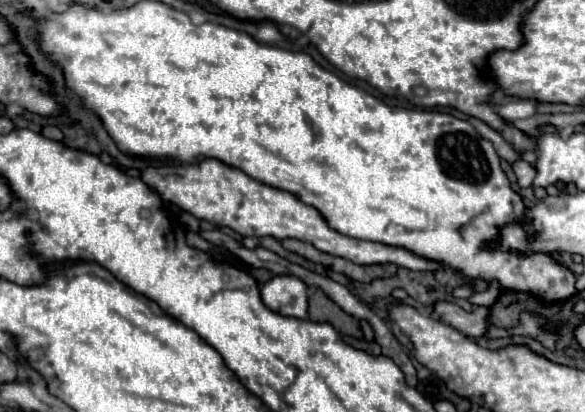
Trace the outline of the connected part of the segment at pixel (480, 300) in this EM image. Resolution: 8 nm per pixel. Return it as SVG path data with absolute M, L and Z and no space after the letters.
M494 281L488 284L483 292L474 293L468 298L468 301L475 306L490 307L500 295L499 284Z

